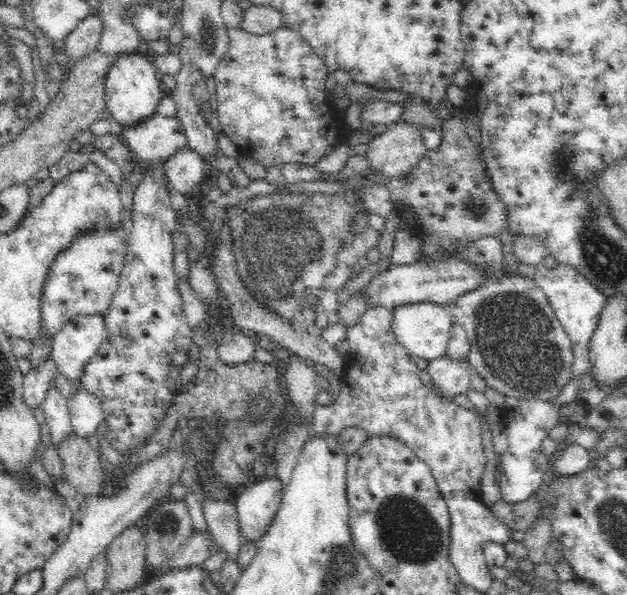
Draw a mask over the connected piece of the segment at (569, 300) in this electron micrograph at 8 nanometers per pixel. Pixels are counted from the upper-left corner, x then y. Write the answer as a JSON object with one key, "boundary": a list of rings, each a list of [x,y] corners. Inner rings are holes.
{"boundary":[[[542,263],[534,265],[535,273],[532,280],[545,294],[551,304],[555,318],[559,320],[567,337],[571,340],[573,361],[570,367],[569,382],[579,381],[589,369],[589,340],[597,329],[603,309],[606,309],[605,297],[586,277],[576,269],[563,264],[555,264],[549,269]]]}

